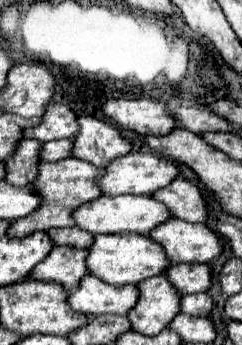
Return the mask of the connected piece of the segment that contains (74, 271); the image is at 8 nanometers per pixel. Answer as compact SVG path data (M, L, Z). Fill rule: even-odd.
M55 246L51 250L51 256L31 272L31 278L35 280L53 280L63 284L69 292L79 288L79 282L83 276L89 274L87 270L87 250L77 250L69 246Z

